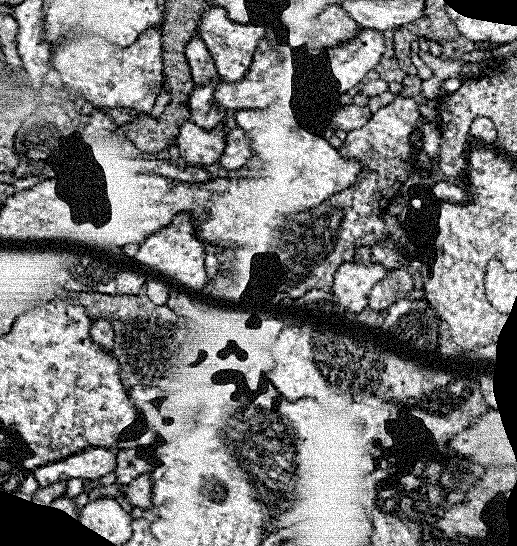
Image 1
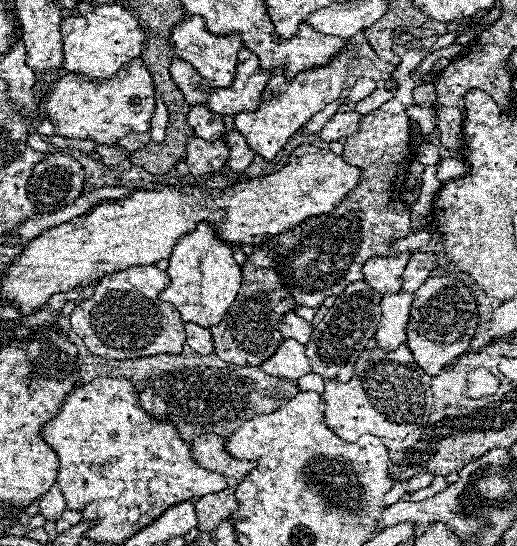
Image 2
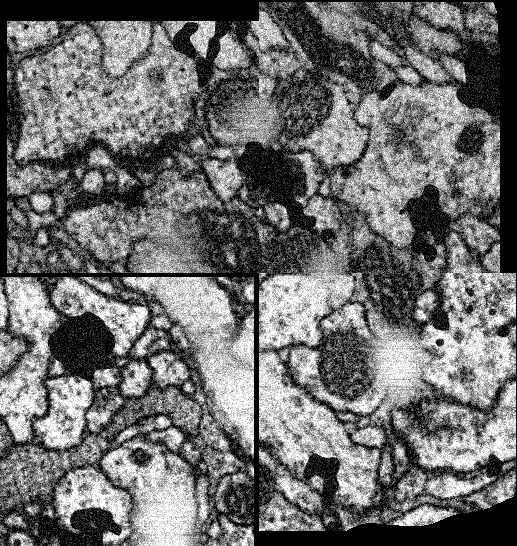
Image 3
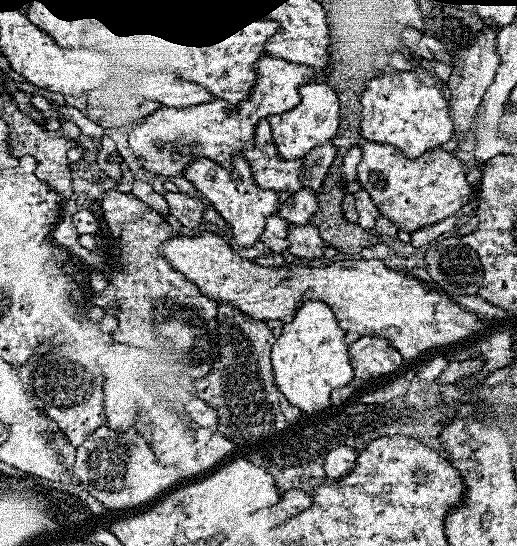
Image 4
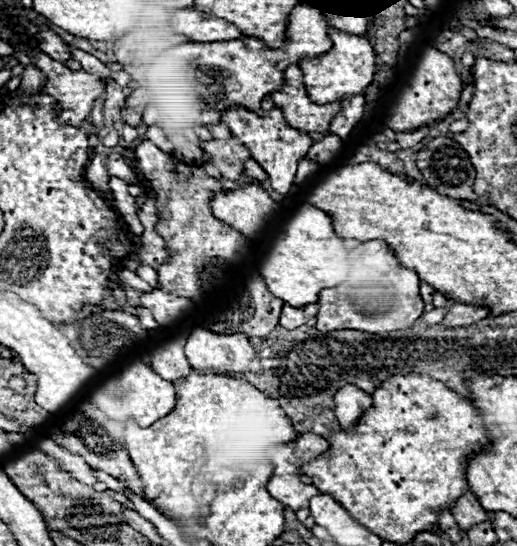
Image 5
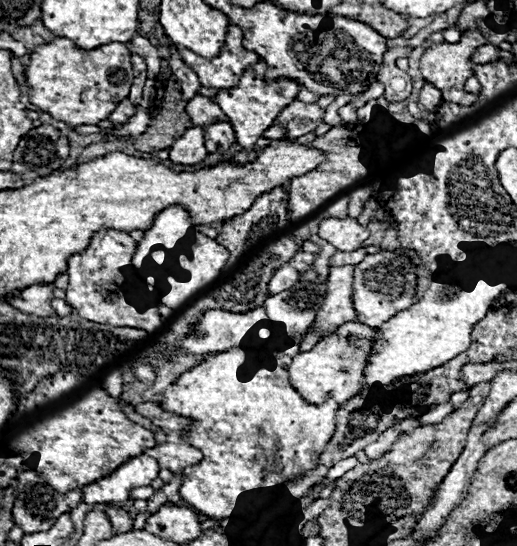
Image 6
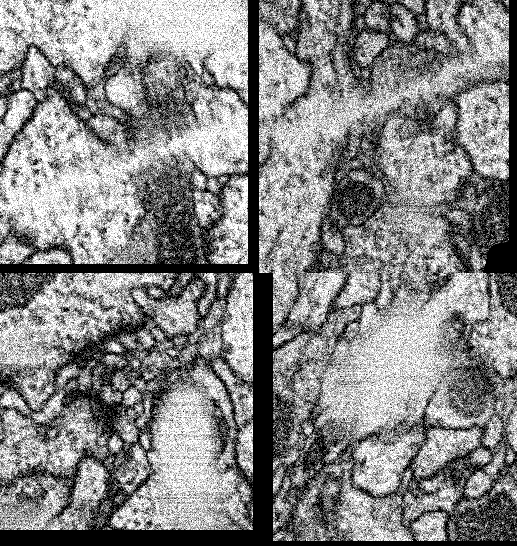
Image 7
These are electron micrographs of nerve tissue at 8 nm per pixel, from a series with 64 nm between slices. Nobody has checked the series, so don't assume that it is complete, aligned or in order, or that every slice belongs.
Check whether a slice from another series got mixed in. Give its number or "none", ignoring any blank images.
none

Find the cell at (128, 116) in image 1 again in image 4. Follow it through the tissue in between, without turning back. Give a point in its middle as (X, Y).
(367, 214)

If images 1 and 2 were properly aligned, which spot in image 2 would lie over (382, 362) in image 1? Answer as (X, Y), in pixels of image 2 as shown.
(435, 393)

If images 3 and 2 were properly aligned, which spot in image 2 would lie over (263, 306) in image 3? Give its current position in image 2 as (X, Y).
(211, 261)

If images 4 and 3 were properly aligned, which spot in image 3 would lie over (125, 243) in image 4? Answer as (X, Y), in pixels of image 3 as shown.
(123, 217)

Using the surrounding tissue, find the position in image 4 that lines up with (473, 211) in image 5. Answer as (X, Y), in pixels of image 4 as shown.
(482, 313)

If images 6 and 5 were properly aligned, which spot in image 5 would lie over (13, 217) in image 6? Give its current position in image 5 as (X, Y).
(475, 237)

